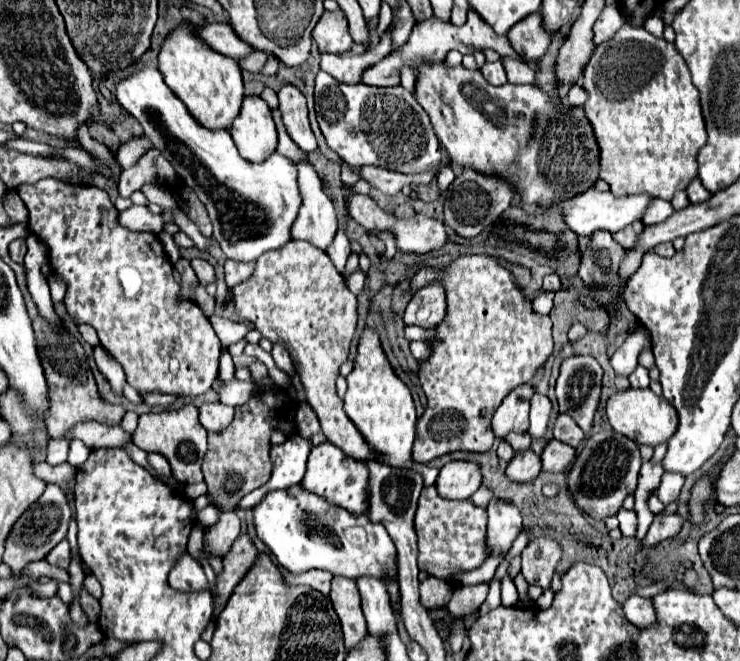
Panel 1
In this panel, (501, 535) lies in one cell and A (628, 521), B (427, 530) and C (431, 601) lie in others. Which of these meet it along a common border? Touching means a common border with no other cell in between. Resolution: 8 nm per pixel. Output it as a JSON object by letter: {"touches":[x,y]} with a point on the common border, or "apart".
{"A":"apart","B":{"touches":[486,532]},"C":"apart"}

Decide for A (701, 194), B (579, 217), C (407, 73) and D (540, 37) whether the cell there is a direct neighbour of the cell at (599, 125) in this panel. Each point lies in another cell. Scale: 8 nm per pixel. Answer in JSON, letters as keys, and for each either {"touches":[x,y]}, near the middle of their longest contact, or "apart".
{"A":{"touches":[689,183]},"B":{"touches":[630,194]},"C":"apart","D":"apart"}

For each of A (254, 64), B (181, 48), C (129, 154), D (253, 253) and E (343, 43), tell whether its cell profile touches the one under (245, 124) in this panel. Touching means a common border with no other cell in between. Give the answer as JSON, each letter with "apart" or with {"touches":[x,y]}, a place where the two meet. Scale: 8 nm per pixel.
{"A":"apart","B":{"touches":[239,113]},"C":"apart","D":{"touches":[241,155]},"E":"apart"}

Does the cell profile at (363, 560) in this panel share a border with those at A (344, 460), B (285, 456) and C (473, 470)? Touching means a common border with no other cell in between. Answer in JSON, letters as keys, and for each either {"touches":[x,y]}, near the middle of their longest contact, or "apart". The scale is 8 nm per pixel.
{"A":{"touches":[331,502]},"B":{"touches":[270,491]},"C":"apart"}

